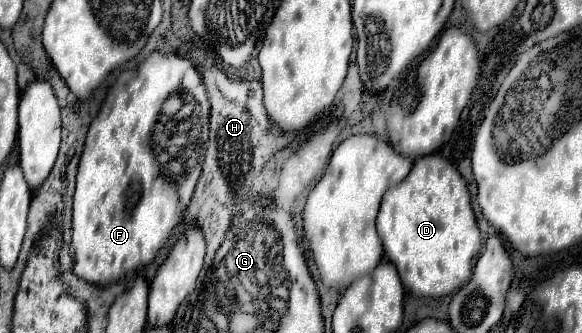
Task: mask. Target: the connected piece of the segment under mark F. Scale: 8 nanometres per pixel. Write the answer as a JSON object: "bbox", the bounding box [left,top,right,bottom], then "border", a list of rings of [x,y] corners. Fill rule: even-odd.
{"bbox":[70,52,210,286],"border":[[[154,52],[150,54],[140,66],[138,66],[138,72],[136,76],[124,86],[124,90],[128,92],[128,100],[126,102],[116,102],[116,88],[110,90],[110,94],[106,96],[98,116],[92,120],[90,128],[88,128],[88,136],[86,136],[86,144],[84,144],[84,152],[82,152],[82,158],[80,158],[80,166],[78,166],[78,178],[76,178],[76,192],[74,192],[74,216],[72,216],[72,240],[70,240],[70,250],[72,250],[72,256],[74,256],[74,274],[84,278],[86,282],[90,284],[100,284],[100,286],[108,286],[108,284],[114,284],[118,282],[120,278],[124,278],[129,271],[135,271],[141,266],[150,264],[156,254],[162,250],[162,246],[168,242],[170,234],[172,234],[172,228],[180,222],[182,218],[182,212],[184,208],[188,208],[190,200],[192,200],[192,194],[194,194],[194,188],[196,188],[196,182],[200,178],[200,172],[202,172],[202,164],[200,160],[196,160],[196,164],[192,164],[192,168],[186,168],[186,148],[188,144],[196,144],[196,148],[200,148],[200,136],[208,136],[208,118],[210,118],[210,102],[208,102],[208,96],[206,96],[206,88],[204,88],[204,82],[200,78],[200,74],[196,72],[196,68],[190,64],[190,60],[184,60],[180,56],[174,56],[174,54],[160,54],[160,52]],[[188,72],[188,104],[192,104],[192,108],[196,108],[196,116],[200,116],[200,120],[196,120],[196,116],[192,116],[192,108],[184,108],[184,100],[180,100],[180,96],[170,96],[170,94],[176,94],[182,90],[182,82],[184,82],[184,76]],[[152,150],[154,154],[158,156],[158,162],[160,162],[160,168],[162,170],[180,170],[180,168],[186,168],[186,170],[180,170],[184,172],[184,176],[170,176],[170,182],[168,182],[168,172],[156,172],[156,176],[152,176],[152,180],[148,180],[148,184],[140,184],[140,168],[144,168],[144,160],[148,160],[148,156],[152,156]]]}

